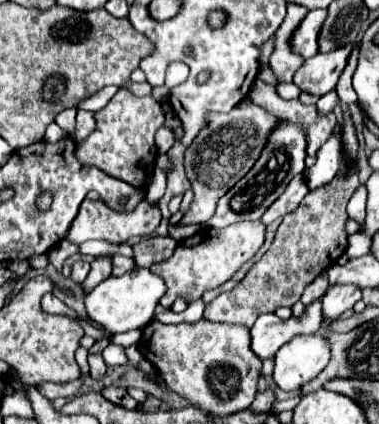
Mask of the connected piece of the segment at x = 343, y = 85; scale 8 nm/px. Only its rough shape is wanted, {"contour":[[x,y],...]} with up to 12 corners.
{"contour":[[354,44],[348,64],[336,84],[344,114],[346,100],[356,100],[352,74],[356,70],[358,44]]}

